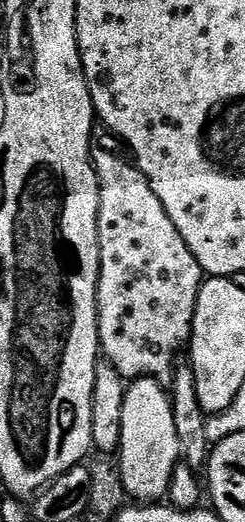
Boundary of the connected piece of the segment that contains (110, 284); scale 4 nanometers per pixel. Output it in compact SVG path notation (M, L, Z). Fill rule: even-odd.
M113 151L92 152L93 167L101 183L97 210L101 272L97 282L97 332L104 362L121 374L122 379L156 379L162 385L172 384L178 366L177 354L186 350L193 332L195 305L203 282L203 272L195 253L183 241L175 221L163 209L147 177L128 158L120 159Z

